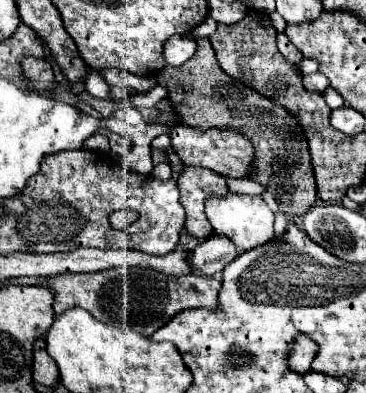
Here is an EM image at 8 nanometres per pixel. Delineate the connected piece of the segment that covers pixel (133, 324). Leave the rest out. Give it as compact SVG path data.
M121 266L115 270L103 270L93 274L59 274L51 276L39 286L53 290L53 310L61 314L67 308L81 306L95 314L101 322L135 330L143 336L151 336L157 328L169 322L177 312L187 308L219 308L221 280L215 276L167 276L151 268Z

